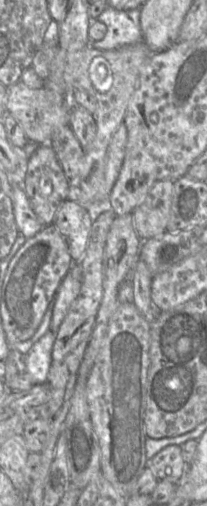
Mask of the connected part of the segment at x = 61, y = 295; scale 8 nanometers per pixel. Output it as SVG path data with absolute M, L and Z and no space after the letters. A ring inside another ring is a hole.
M74 263L59 285L54 300L50 331L57 333L71 304L78 297L82 284L82 271Z

